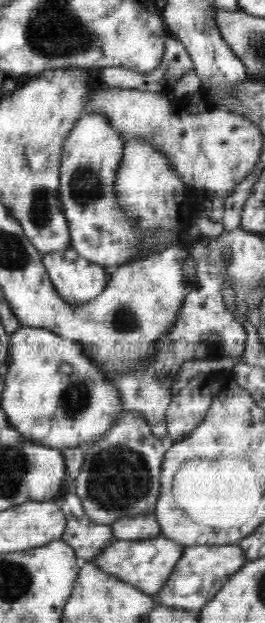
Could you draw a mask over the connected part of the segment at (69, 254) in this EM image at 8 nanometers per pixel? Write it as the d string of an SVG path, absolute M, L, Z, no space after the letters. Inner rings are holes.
M72 247L45 255L43 264L58 295L74 307L93 301L108 284L107 267L84 259Z

